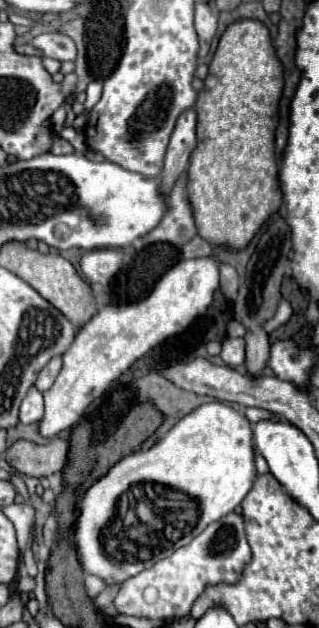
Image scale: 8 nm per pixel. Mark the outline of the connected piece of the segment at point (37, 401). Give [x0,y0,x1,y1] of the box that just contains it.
[19,387,43,425]

